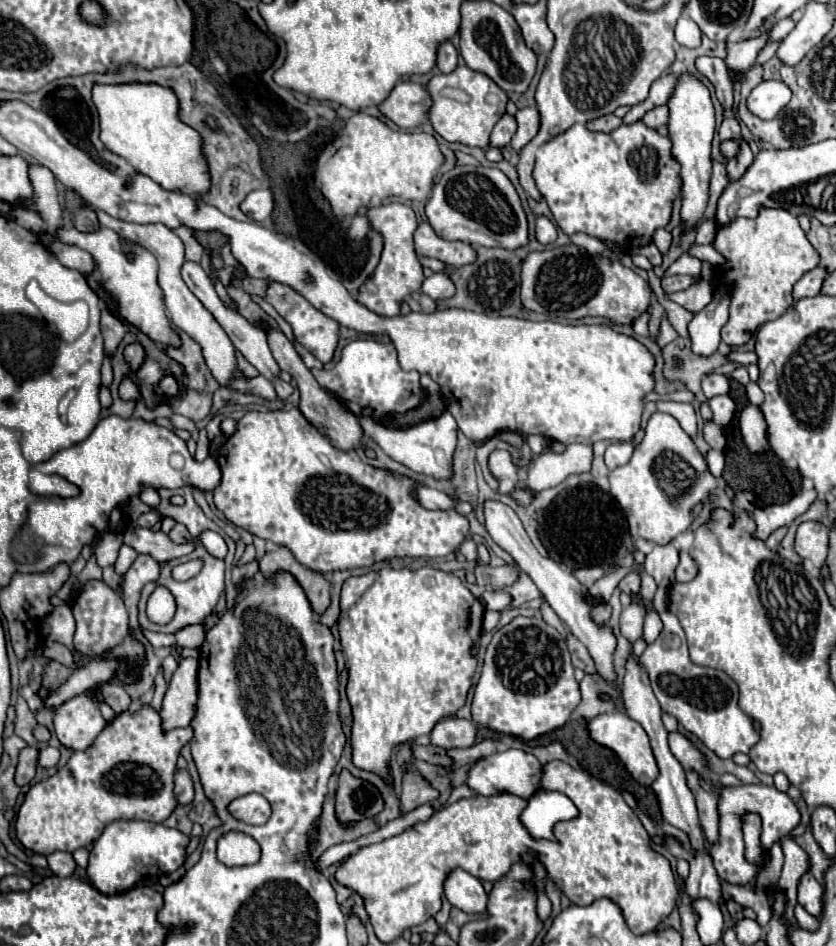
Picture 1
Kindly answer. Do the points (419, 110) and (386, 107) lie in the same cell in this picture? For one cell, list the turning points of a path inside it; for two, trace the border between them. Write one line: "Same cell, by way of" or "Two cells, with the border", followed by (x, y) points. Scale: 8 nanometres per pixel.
Same cell, by way of (403, 108)

